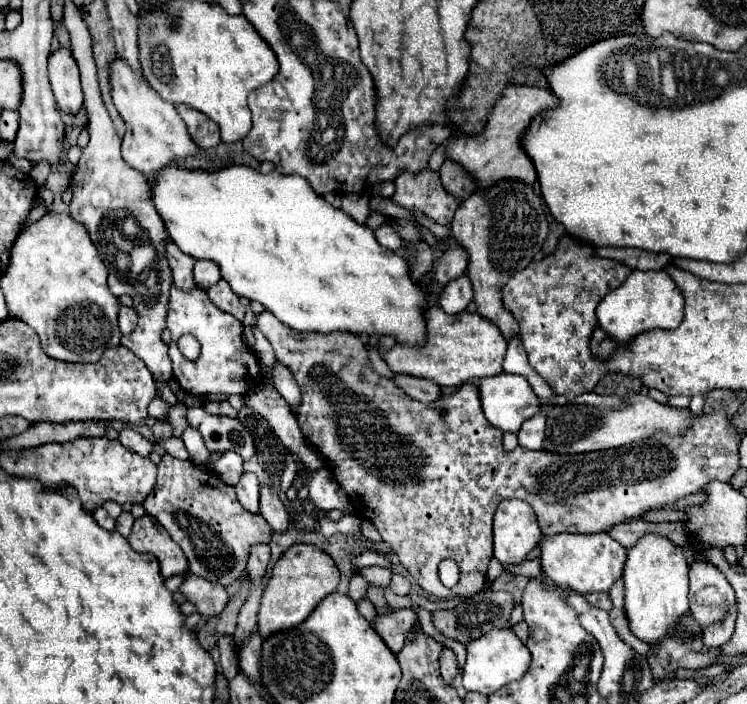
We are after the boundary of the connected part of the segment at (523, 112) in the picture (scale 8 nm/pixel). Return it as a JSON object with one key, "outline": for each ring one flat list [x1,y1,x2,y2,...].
{"outline":[[508,86,488,114,484,130,476,136,452,140,446,146,444,156,446,160,462,164,462,168,476,180,480,190,486,190,500,180,520,180,524,184,534,184,536,170,522,150,520,134,524,132,524,128,528,128,528,122,532,120,532,116,536,116,536,112,552,106,556,106,556,98,548,90,532,86]]}

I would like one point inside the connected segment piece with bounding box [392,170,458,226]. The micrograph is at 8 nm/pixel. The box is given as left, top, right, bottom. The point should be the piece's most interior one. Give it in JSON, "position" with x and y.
{"position":[422,191]}

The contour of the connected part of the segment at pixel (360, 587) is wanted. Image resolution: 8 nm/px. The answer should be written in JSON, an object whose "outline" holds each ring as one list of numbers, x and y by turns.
{"outline":[[354,574,354,576,352,576,350,579,348,595,355,602,358,602,363,598,367,598,366,595,367,584,368,584,367,580,365,580,361,575]]}

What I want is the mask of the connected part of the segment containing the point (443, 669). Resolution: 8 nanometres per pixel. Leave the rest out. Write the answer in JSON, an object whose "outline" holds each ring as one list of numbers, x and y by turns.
{"outline":[[442,648,440,654,440,674,446,680,446,684,450,684,454,680,454,676,458,674,458,664,456,664,456,656,450,648]]}

